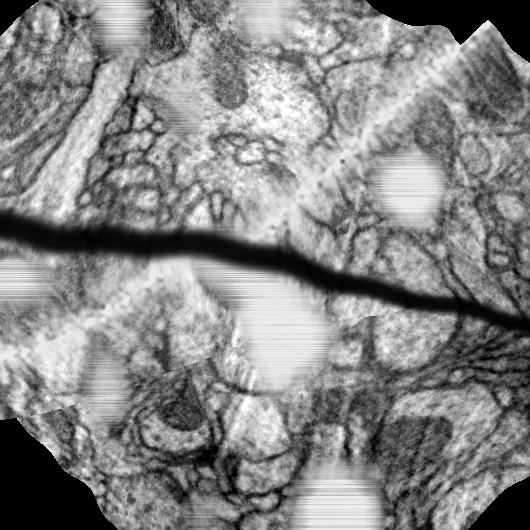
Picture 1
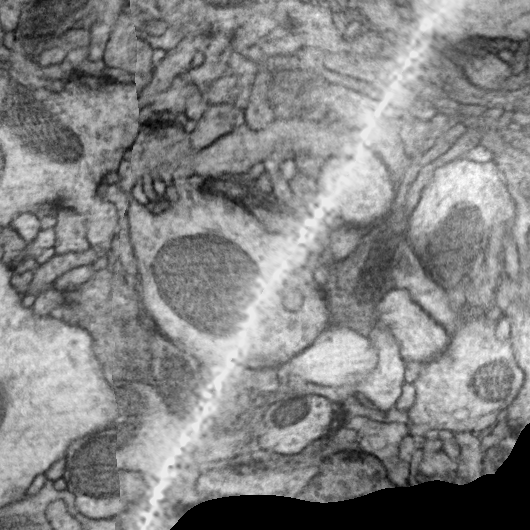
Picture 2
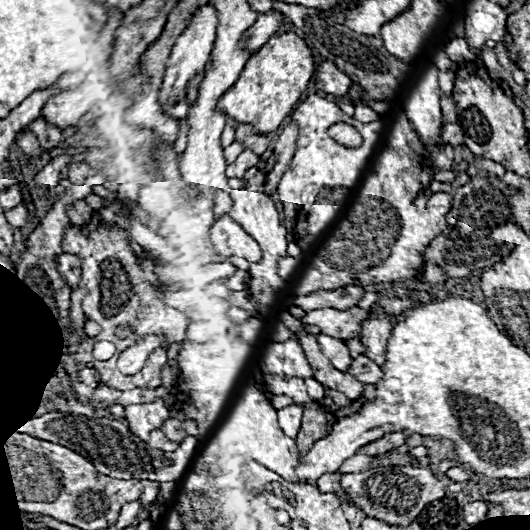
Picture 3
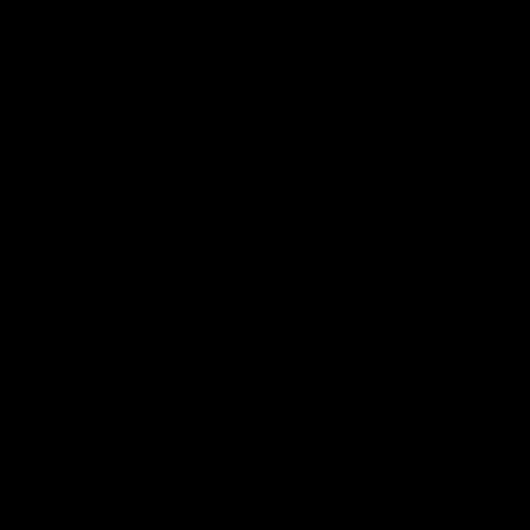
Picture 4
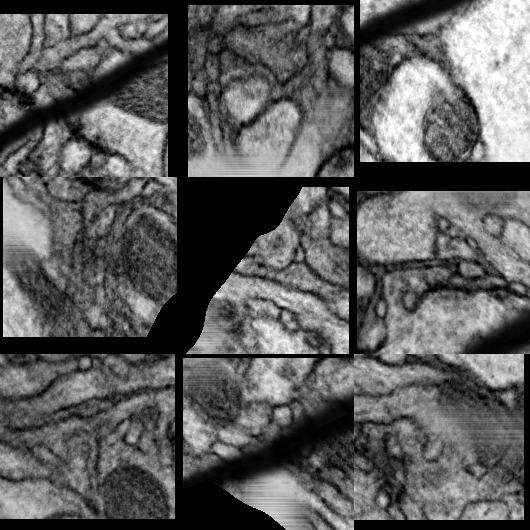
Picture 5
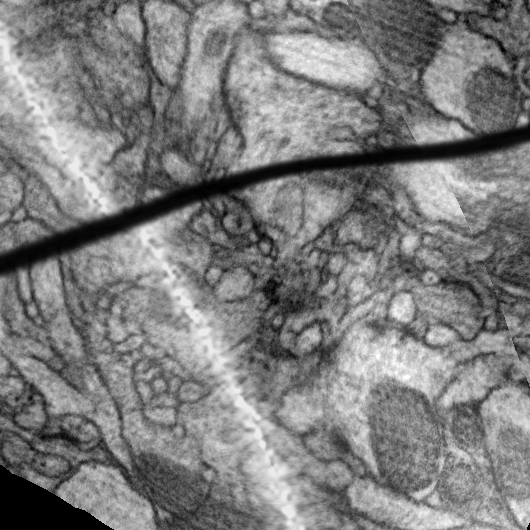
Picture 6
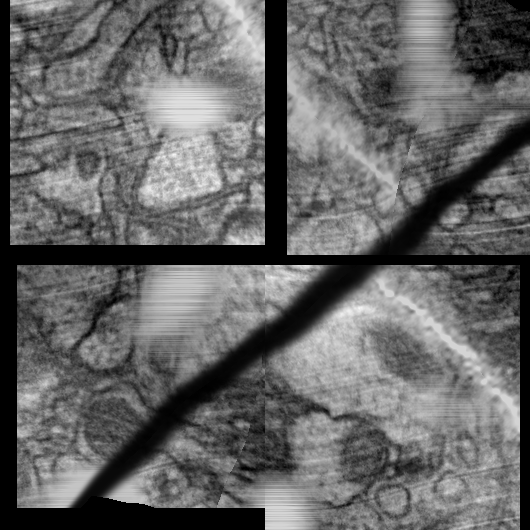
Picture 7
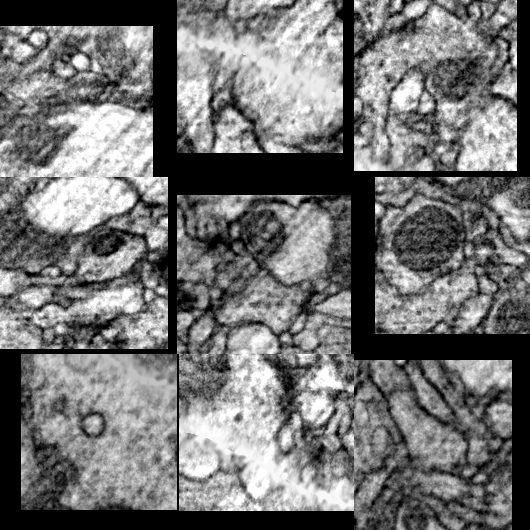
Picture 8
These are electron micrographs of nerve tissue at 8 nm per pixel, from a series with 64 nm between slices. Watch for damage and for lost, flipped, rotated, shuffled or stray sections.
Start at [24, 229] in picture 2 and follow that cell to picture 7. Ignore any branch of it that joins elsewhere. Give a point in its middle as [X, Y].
[510, 210]

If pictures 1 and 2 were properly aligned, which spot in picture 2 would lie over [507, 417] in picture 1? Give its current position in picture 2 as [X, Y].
[501, 162]

